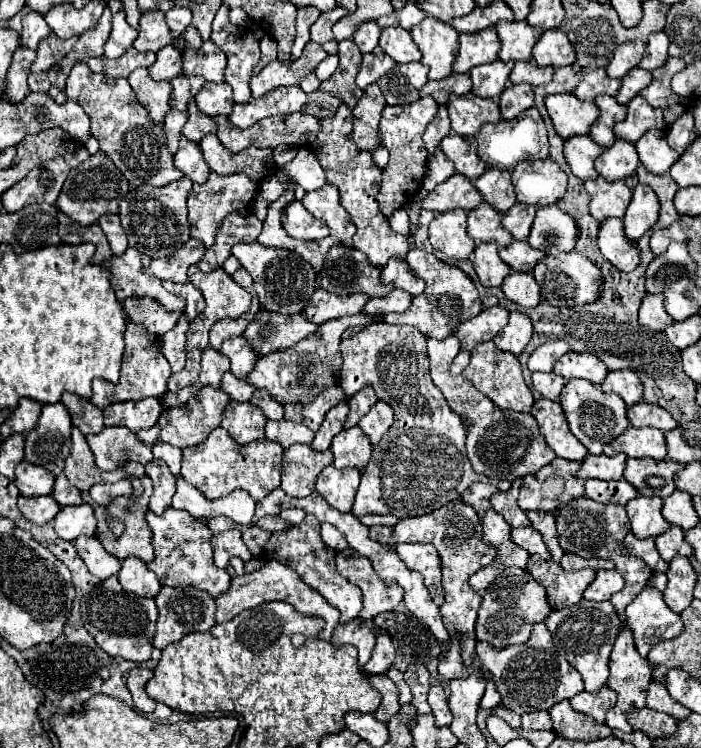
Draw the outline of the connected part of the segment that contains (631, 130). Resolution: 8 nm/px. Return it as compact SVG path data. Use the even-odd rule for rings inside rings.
M638 95L628 103L628 117L618 125L618 137L636 143L648 129L664 129L662 111L648 105L648 101Z

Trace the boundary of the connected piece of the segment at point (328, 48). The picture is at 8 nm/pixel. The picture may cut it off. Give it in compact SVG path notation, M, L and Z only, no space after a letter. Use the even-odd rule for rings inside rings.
M336 7L332 11L326 11L318 17L318 21L312 25L310 29L310 37L312 41L320 43L324 47L326 53L336 53L338 47L336 47L336 41L334 41L334 35L332 35L332 25L342 19L348 11L344 7Z

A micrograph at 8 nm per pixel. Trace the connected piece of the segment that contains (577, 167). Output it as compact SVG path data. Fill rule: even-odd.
M578 135L572 139L566 139L564 143L564 157L572 169L572 173L586 181L586 179L596 179L598 173L594 169L594 161L598 155L602 155L604 147L594 143L588 135Z

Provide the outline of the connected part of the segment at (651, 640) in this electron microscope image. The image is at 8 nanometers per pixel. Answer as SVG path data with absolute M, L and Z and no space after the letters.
M644 587L642 593L624 609L624 625L632 631L636 651L646 657L648 647L658 641L674 639L682 633L680 615L672 613L656 587Z

